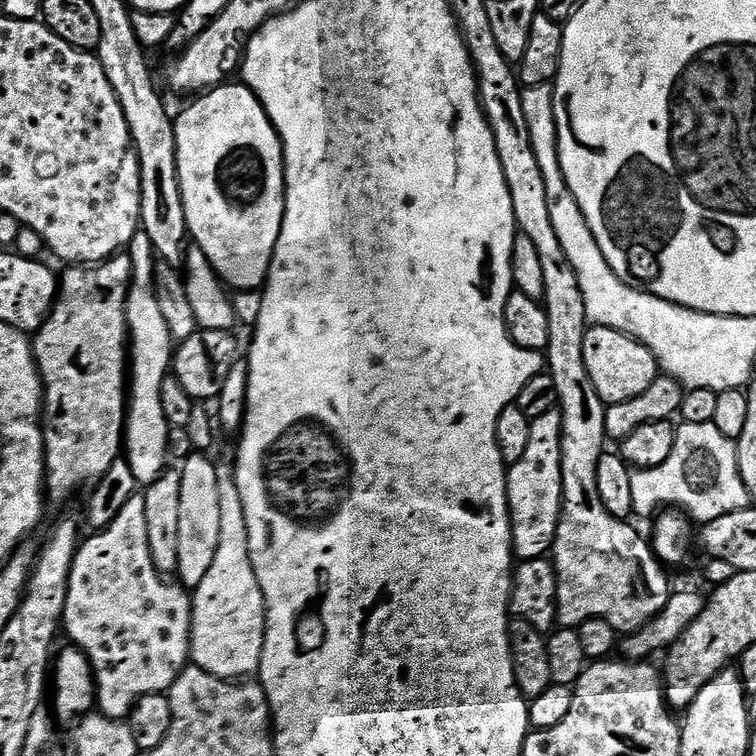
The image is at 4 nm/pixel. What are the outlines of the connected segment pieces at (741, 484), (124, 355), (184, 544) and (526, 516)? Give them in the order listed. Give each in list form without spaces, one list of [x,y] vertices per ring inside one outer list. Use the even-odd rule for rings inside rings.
[[[681,423],[676,430],[674,450],[662,466],[632,472],[630,490],[634,493],[633,513],[655,517],[661,510],[675,506],[698,522],[722,518],[722,514],[749,507],[750,497],[744,475],[740,473],[740,449],[737,441],[726,438],[714,423]]]
[[[117,254],[111,260],[106,260],[91,266],[72,266],[67,269],[65,276],[58,280],[58,295],[56,303],[52,305],[51,312],[44,320],[40,331],[35,333],[32,340],[32,350],[40,369],[46,391],[42,396],[42,427],[44,430],[44,471],[46,473],[46,496],[49,501],[60,504],[63,500],[71,498],[75,492],[80,492],[84,487],[95,485],[97,480],[103,478],[106,470],[114,466],[114,462],[121,459],[122,445],[125,443],[125,415],[126,415],[126,373],[129,371],[129,329],[127,314],[128,297],[134,284],[134,264],[127,260],[124,254]]]
[[[192,454],[184,466],[179,469],[181,474],[181,510],[179,511],[179,523],[178,523],[178,562],[176,572],[178,573],[179,583],[183,584],[185,588],[189,590],[195,590],[202,582],[202,578],[206,578],[206,570],[210,570],[210,562],[214,562],[214,554],[218,550],[218,534],[222,530],[222,506],[218,506],[218,474],[216,473],[216,465],[210,459],[207,460],[207,455],[204,454]]]
[[[556,410],[542,414],[537,420],[532,421],[526,454],[511,461],[508,468],[508,513],[512,519],[512,546],[517,561],[547,557],[556,543],[560,512],[564,508],[563,437],[563,415]]]

